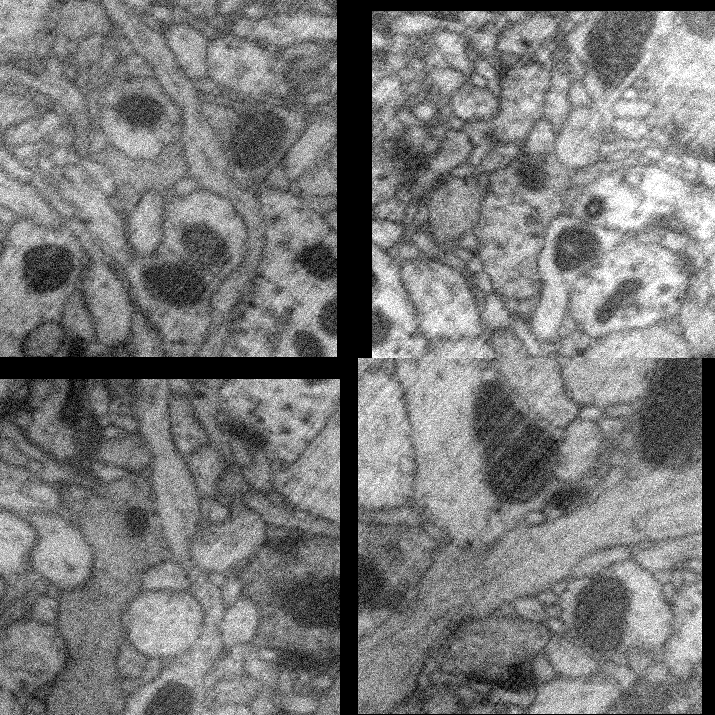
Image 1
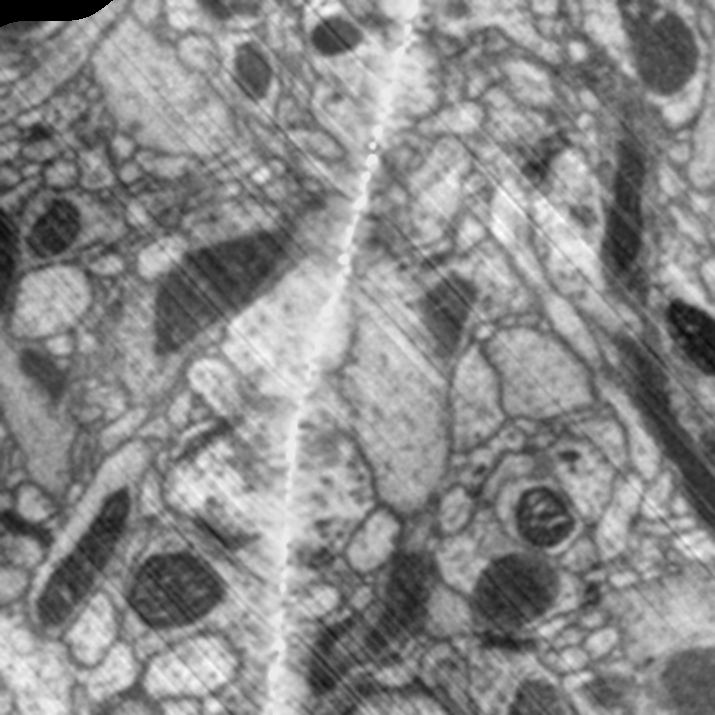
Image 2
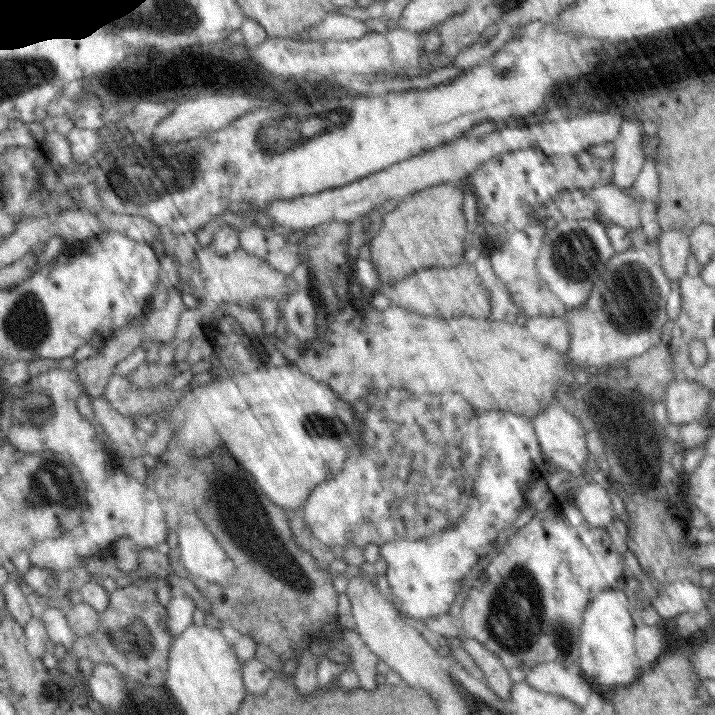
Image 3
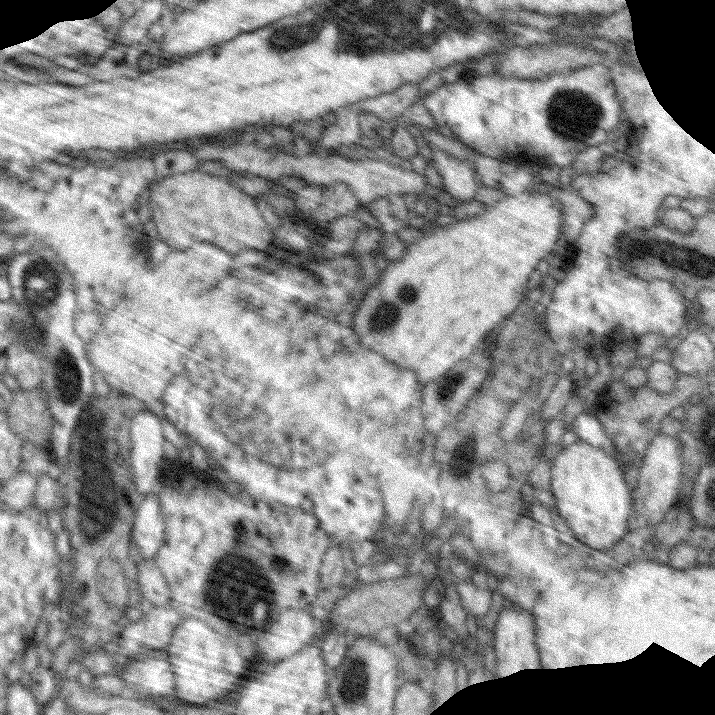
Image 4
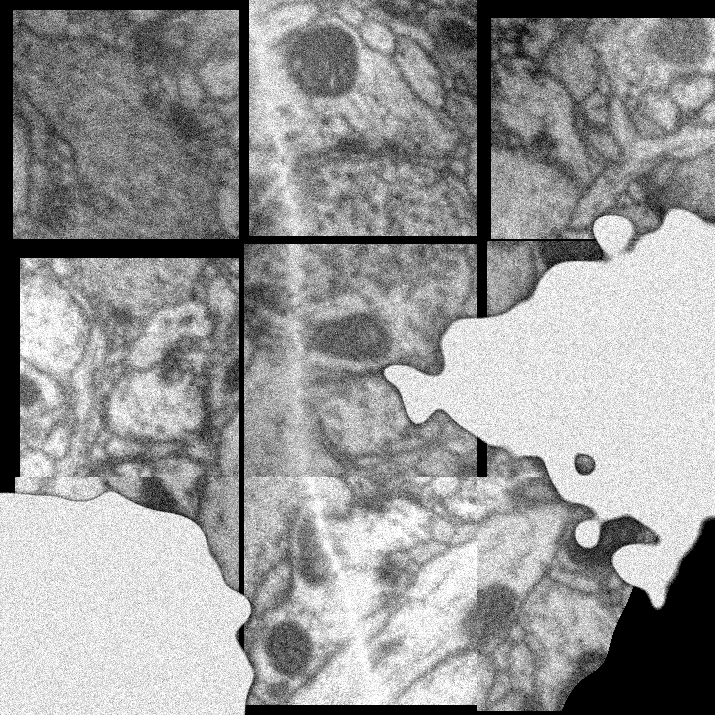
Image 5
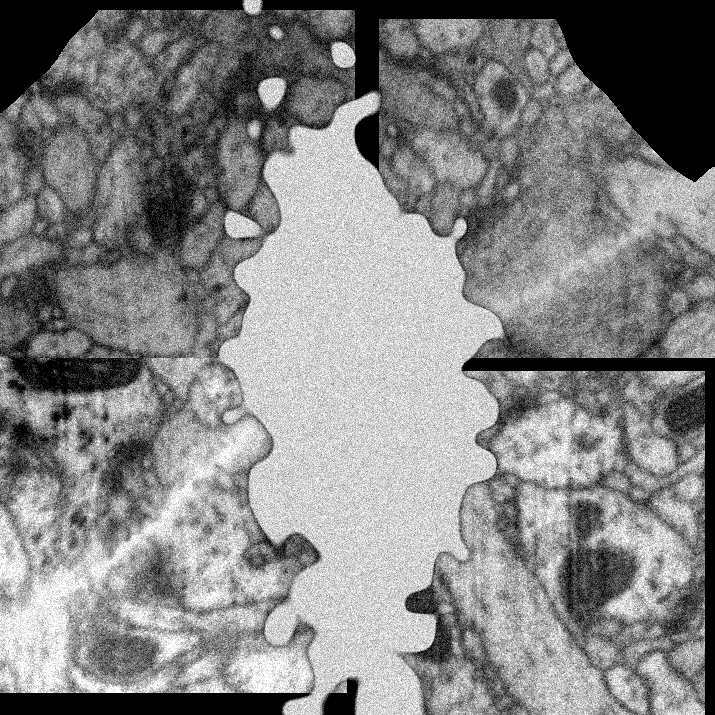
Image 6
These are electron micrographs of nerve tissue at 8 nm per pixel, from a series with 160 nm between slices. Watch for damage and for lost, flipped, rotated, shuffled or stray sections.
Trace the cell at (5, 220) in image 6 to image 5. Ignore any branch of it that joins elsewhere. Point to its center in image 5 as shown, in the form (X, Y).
(658, 106)

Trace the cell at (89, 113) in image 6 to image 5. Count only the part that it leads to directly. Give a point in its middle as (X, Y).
(536, 35)

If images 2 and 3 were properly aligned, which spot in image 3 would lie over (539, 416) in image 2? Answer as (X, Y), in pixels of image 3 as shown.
(467, 230)

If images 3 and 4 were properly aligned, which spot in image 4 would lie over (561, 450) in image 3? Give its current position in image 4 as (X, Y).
(156, 433)

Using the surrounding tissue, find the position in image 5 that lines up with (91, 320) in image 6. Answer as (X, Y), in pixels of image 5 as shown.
(583, 193)

